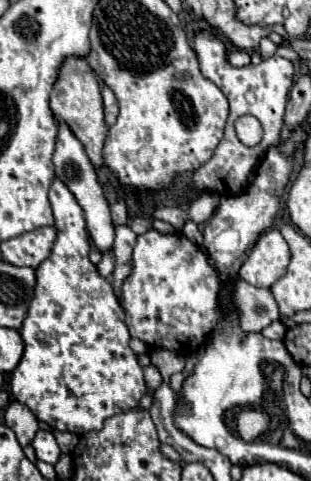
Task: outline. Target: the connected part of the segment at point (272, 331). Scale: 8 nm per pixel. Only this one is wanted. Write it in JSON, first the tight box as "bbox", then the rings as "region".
{"bbox":[261,320,287,340],"region":[[[275,320],[275,322],[273,322],[271,326],[267,326],[261,334],[263,334],[263,336],[267,336],[267,338],[279,338],[279,340],[281,340],[285,332],[287,332],[287,328],[285,328],[279,320]]]}

